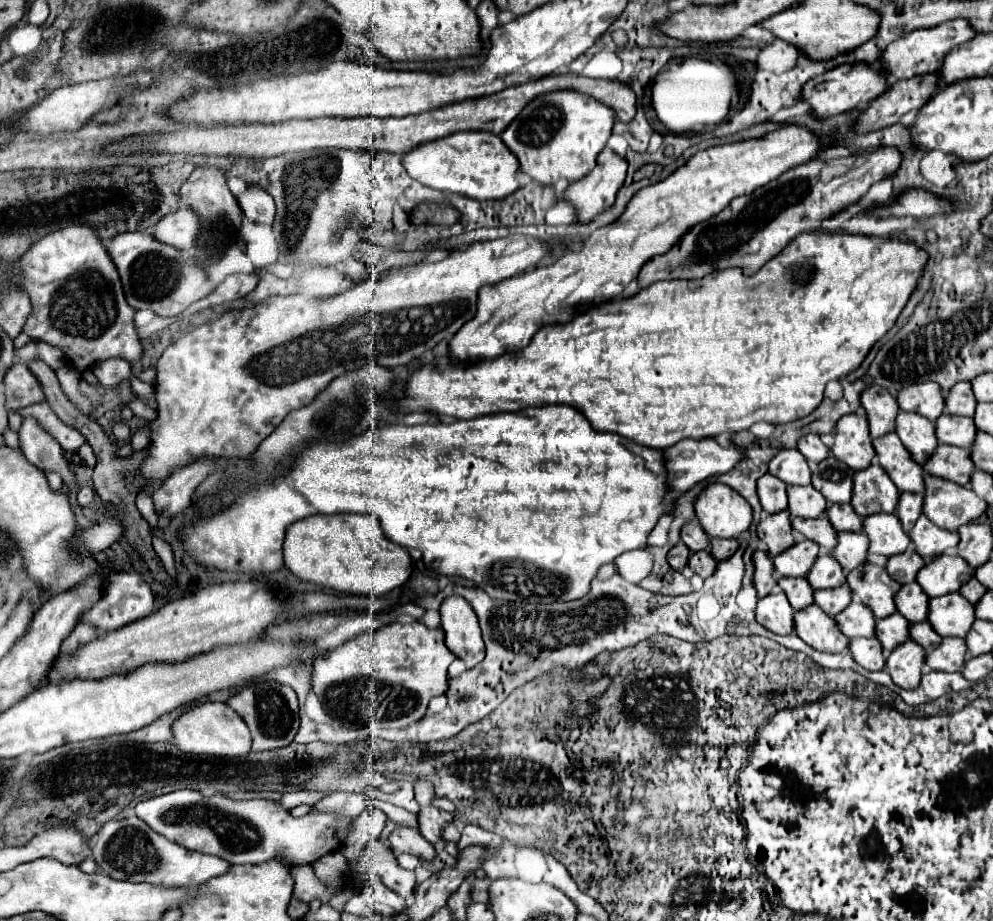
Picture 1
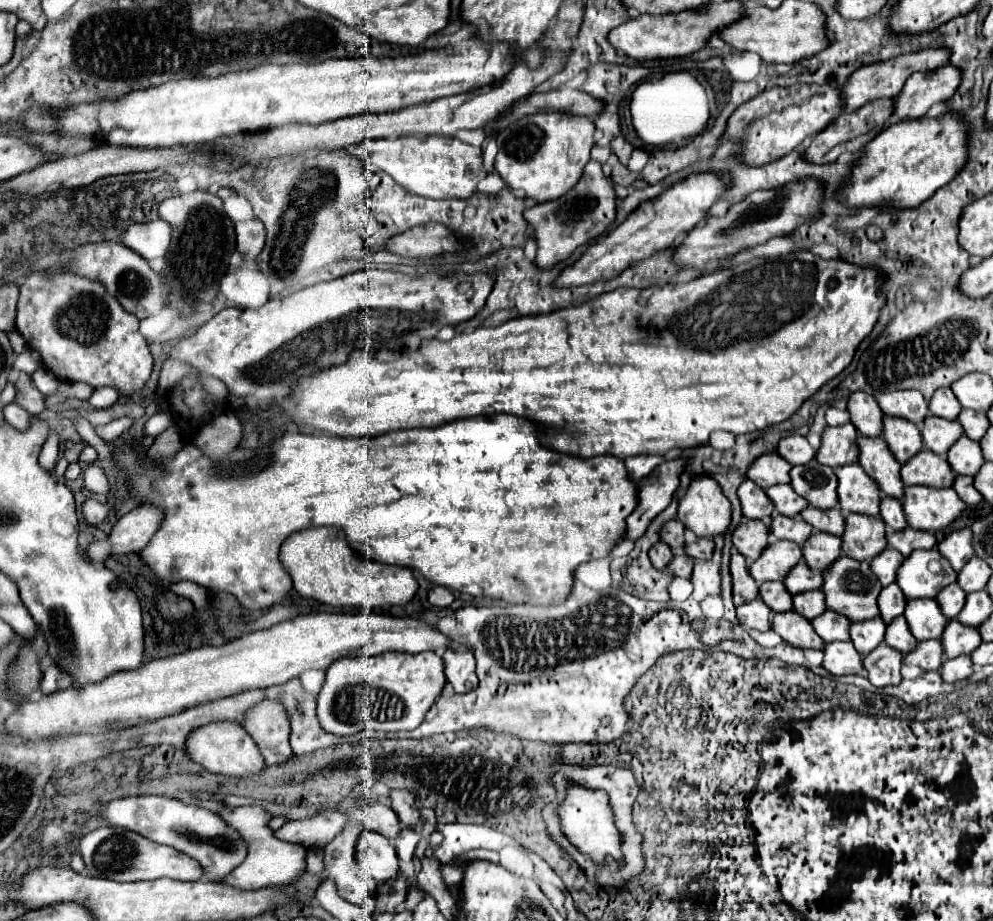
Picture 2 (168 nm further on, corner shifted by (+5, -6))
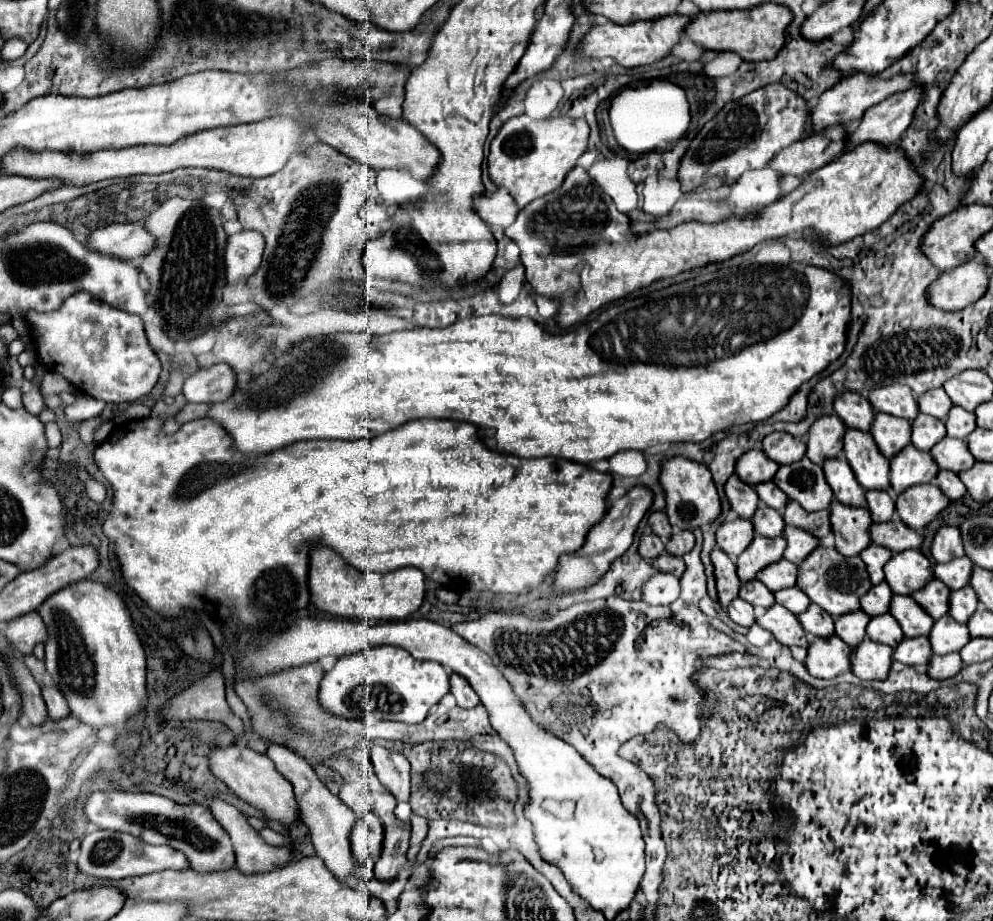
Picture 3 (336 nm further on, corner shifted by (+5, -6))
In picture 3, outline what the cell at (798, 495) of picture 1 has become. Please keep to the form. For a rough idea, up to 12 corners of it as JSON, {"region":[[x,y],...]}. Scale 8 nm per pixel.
{"region":[[763,482],[755,490],[759,500],[779,512],[789,498],[775,482]]}

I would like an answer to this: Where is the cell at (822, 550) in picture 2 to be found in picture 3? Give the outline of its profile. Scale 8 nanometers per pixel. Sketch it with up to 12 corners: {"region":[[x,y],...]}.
{"region":[[785,526],[785,558],[801,564],[821,544],[797,526]]}

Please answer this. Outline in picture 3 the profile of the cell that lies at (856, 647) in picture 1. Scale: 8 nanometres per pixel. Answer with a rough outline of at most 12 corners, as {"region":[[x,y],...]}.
{"region":[[837,636],[815,638],[805,666],[815,678],[851,670],[851,648]]}

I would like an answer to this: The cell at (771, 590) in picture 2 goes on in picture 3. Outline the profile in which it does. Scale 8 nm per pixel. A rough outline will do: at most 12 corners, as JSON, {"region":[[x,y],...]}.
{"region":[[757,578],[745,582],[739,596],[765,610],[775,604],[775,594]]}

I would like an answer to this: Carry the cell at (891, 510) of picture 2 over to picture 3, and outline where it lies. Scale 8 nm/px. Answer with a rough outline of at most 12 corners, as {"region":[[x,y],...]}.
{"region":[[869,490],[873,522],[889,522],[895,502],[889,492]]}

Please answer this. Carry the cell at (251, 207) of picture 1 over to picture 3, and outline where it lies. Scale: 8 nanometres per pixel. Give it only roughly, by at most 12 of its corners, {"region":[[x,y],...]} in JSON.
{"region":[[241,230],[227,238],[229,284],[261,264],[263,234]]}

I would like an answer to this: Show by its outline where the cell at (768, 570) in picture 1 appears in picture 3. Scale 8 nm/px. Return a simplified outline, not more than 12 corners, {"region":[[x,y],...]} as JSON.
{"region":[[721,548],[711,552],[719,602],[727,608],[741,590],[737,566]]}

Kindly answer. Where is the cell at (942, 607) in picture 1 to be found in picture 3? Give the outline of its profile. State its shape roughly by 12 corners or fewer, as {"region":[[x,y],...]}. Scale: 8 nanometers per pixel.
{"region":[[893,596],[889,612],[907,638],[929,636],[935,622],[911,596]]}

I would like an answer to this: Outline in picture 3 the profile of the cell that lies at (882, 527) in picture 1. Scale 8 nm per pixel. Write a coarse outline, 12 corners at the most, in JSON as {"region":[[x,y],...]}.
{"region":[[833,504],[835,546],[859,556],[873,520],[867,508]]}

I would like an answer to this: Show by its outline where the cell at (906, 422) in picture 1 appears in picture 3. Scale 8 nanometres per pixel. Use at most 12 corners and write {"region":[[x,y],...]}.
{"region":[[875,414],[871,434],[893,458],[911,444],[911,422]]}

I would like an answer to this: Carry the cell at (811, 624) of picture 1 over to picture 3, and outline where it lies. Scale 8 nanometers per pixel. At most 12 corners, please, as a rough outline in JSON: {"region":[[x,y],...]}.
{"region":[[781,604],[757,616],[785,646],[809,646],[797,616]]}

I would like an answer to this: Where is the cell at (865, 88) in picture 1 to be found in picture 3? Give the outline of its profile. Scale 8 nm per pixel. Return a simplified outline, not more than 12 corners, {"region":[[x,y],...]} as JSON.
{"region":[[767,84],[691,142],[683,192],[733,184],[811,134],[801,94]]}

